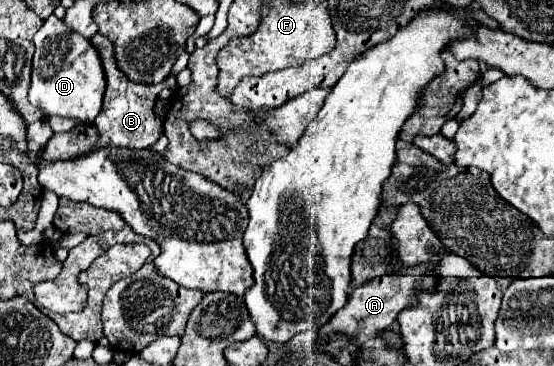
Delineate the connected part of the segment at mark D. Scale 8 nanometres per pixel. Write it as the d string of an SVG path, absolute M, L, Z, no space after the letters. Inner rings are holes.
M49 16L33 38L35 56L31 72L29 100L33 106L41 108L47 116L69 116L83 124L93 122L101 110L105 94L105 72L99 52L93 48L91 40L73 32L67 24Z

